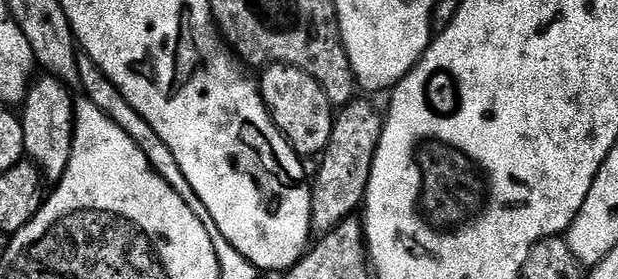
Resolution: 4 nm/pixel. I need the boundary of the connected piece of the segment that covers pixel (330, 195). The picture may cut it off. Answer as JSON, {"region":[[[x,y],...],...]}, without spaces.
{"region":[[[355,99],[337,110],[330,141],[320,157],[322,166],[318,169],[318,178],[313,178],[312,181],[312,229],[315,234],[331,233],[341,221],[355,212],[357,205],[359,208],[365,202],[383,120],[381,108],[378,110],[372,102],[361,99]]]}

